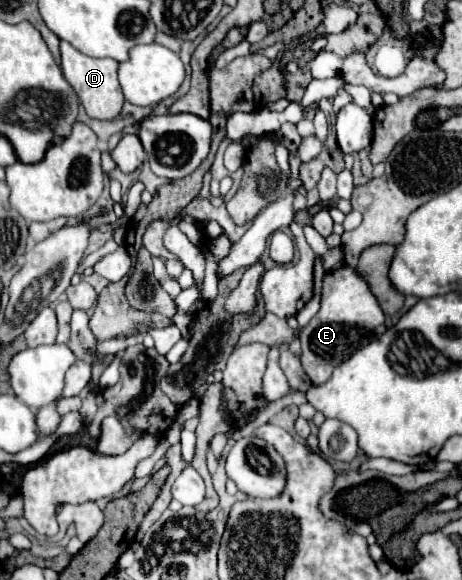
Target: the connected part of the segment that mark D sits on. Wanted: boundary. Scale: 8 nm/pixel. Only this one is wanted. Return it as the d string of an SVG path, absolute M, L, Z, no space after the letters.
M60 42L60 54L62 54L62 62L60 62L62 74L70 82L70 86L76 90L86 114L98 120L114 120L116 116L120 116L124 106L124 94L118 84L118 62L110 58L90 58L78 52L68 42Z

